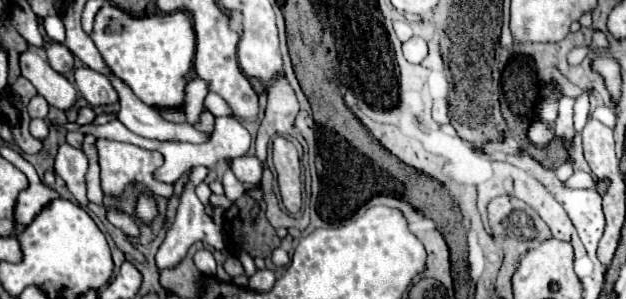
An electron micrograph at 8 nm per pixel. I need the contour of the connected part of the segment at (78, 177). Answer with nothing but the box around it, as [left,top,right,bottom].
[55,140,87,206]

